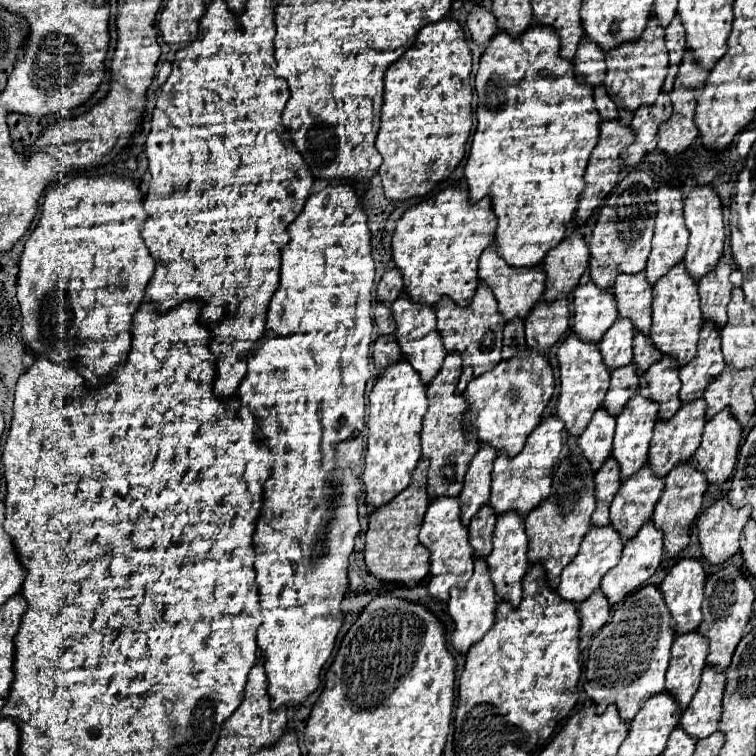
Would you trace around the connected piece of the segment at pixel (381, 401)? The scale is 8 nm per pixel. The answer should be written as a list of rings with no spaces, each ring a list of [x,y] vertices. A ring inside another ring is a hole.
[[[400,359],[388,365],[374,381],[368,399],[368,447],[362,481],[368,505],[378,507],[394,499],[410,483],[416,461],[420,459],[420,429],[428,411],[428,397],[418,371],[414,371],[408,361]]]

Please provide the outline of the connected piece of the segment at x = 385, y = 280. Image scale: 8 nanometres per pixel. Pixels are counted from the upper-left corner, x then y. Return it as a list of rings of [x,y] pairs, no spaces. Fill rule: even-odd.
[[[394,267],[390,271],[386,271],[378,283],[378,289],[376,289],[376,295],[380,301],[384,301],[386,305],[390,305],[398,295],[400,291],[404,289],[404,283],[402,283],[402,275],[400,271]]]

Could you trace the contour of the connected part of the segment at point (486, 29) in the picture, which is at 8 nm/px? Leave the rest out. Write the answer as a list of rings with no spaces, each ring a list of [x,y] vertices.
[[[476,3],[468,15],[468,31],[472,35],[472,39],[478,43],[478,45],[486,45],[490,41],[490,37],[498,31],[496,27],[496,17],[494,13],[484,5],[484,3]]]

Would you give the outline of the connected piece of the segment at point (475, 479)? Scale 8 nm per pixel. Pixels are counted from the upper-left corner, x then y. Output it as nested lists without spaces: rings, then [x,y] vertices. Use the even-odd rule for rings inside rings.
[[[480,445],[478,453],[474,455],[466,479],[464,489],[460,493],[460,505],[462,505],[462,521],[466,525],[476,515],[476,511],[488,503],[490,497],[490,475],[492,475],[492,463],[496,459],[496,449],[492,445]]]

